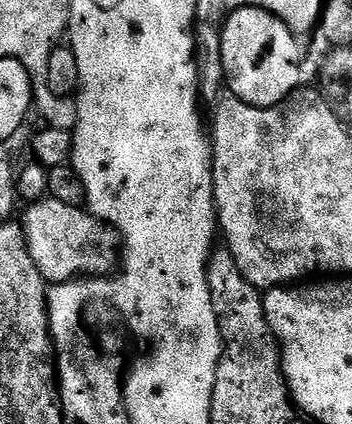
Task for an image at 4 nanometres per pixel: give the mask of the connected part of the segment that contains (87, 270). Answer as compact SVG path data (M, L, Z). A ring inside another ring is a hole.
M50 197L28 202L26 207L27 212L21 218L23 240L44 283L54 285L80 277L107 277L120 266L121 240L118 233L83 207L65 205Z

